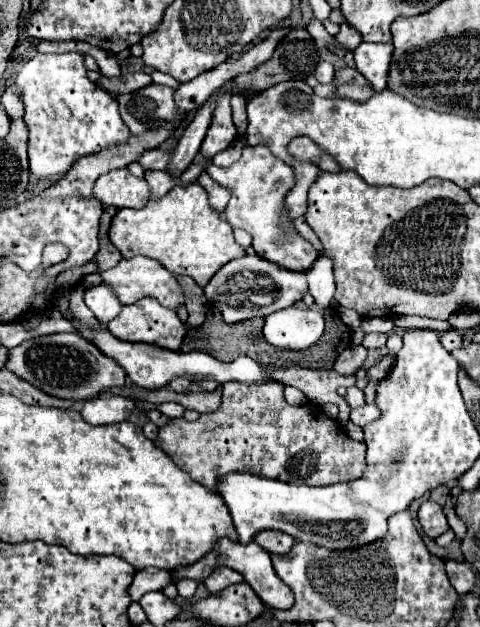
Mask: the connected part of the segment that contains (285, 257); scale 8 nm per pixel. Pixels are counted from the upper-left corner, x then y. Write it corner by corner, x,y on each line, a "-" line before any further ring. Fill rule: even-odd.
245,146
241,158
235,164
227,168
217,168
211,164
207,168
207,174
223,188
231,190
231,200
221,216
233,228
247,230
253,236
253,248
261,258
295,272
307,270
315,262
319,252
311,246
311,242
307,242
297,230
283,228
283,224
289,222
285,198
297,182
295,170
277,156
273,156
267,146

